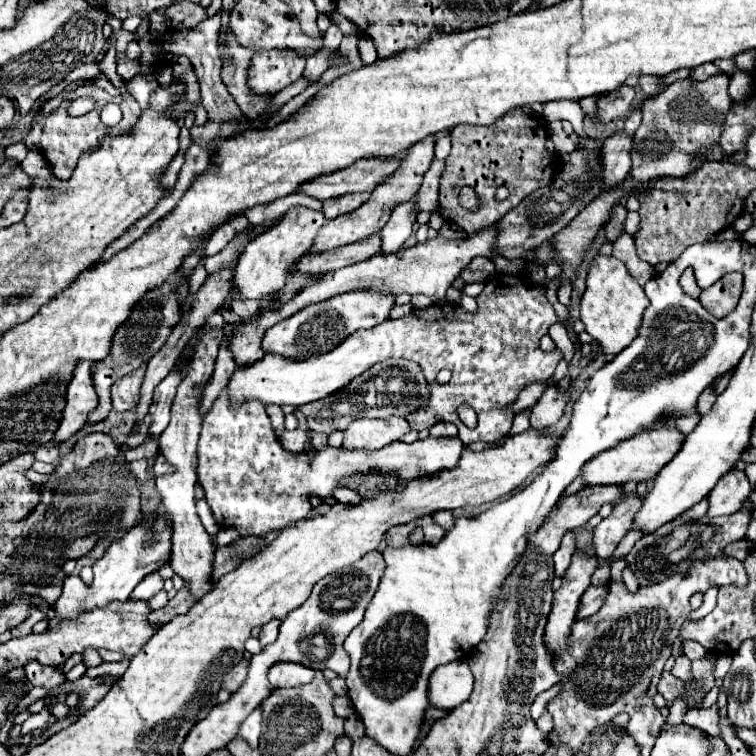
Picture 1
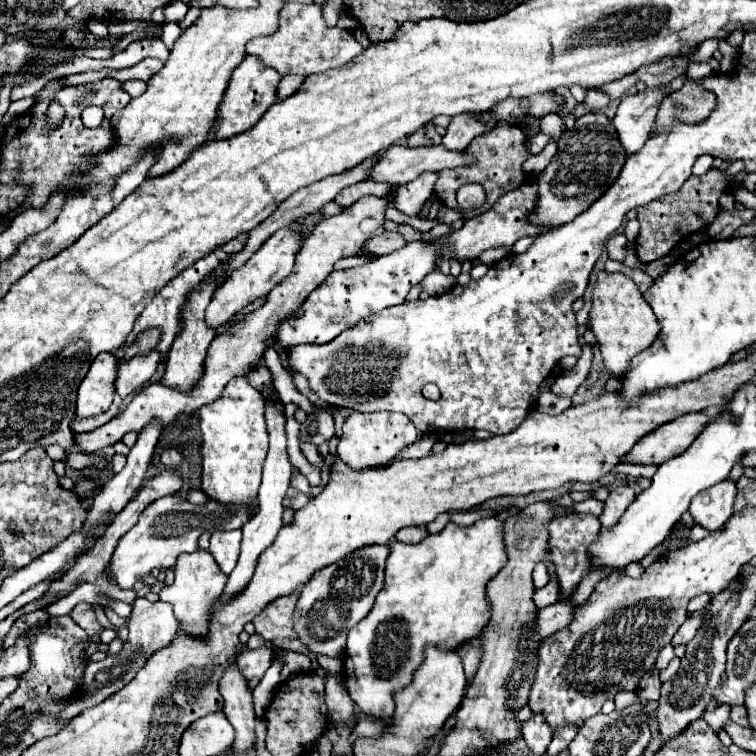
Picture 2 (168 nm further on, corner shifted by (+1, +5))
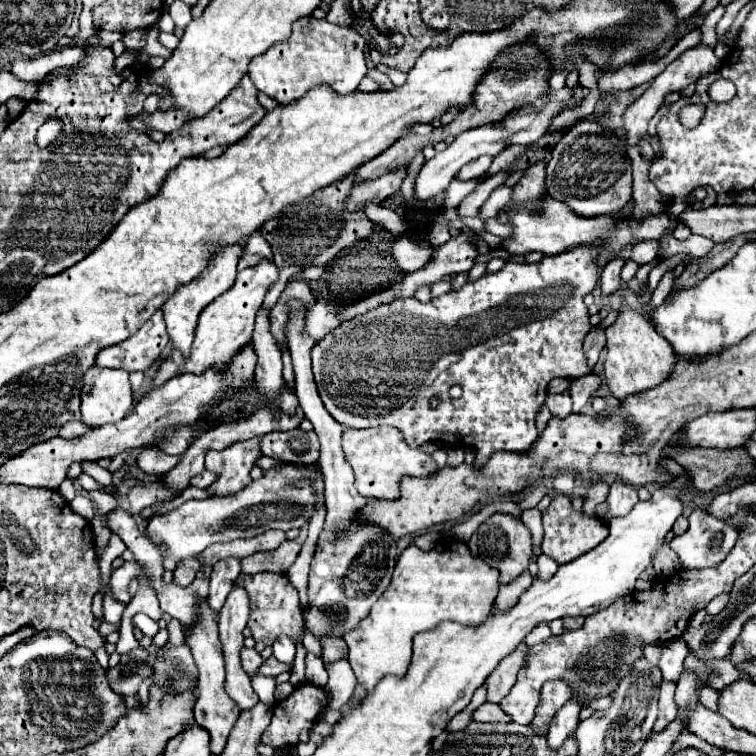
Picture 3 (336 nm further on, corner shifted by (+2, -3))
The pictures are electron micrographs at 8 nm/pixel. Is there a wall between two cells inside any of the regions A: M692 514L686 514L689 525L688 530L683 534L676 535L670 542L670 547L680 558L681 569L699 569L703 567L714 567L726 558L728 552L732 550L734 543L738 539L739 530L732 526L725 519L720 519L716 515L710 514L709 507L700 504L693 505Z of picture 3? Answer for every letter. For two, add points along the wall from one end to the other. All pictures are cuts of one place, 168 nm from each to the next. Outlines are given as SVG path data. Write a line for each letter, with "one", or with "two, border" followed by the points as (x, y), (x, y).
A: one

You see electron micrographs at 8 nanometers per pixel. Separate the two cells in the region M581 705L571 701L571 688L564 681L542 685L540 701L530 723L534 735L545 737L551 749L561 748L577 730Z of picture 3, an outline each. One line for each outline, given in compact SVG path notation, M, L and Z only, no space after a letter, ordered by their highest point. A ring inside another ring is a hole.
M549 681L542 685L540 701L535 709L535 715L530 723L534 735L545 737L558 710L565 701L571 701L571 688L564 681Z
M565 701L565 705L555 714L553 722L550 725L549 732L545 736L548 746L551 749L561 748L567 738L577 730L580 720L581 705L575 705L573 701Z

